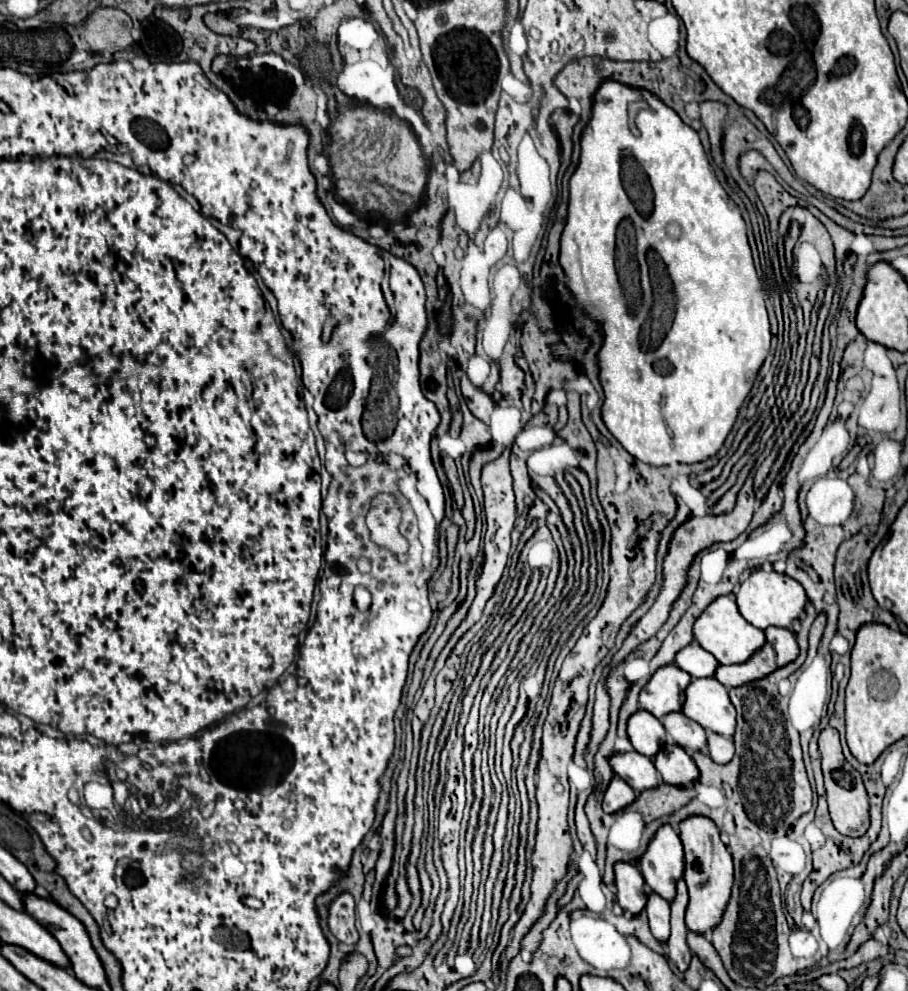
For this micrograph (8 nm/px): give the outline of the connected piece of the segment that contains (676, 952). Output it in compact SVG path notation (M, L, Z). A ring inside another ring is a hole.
M679 880L677 884L677 894L675 900L671 902L671 936L667 940L667 950L669 950L669 958L679 966L679 970L687 970L689 962L691 962L691 950L689 944L685 940L687 936L687 926L685 926L685 906L687 906L687 888L685 882Z

